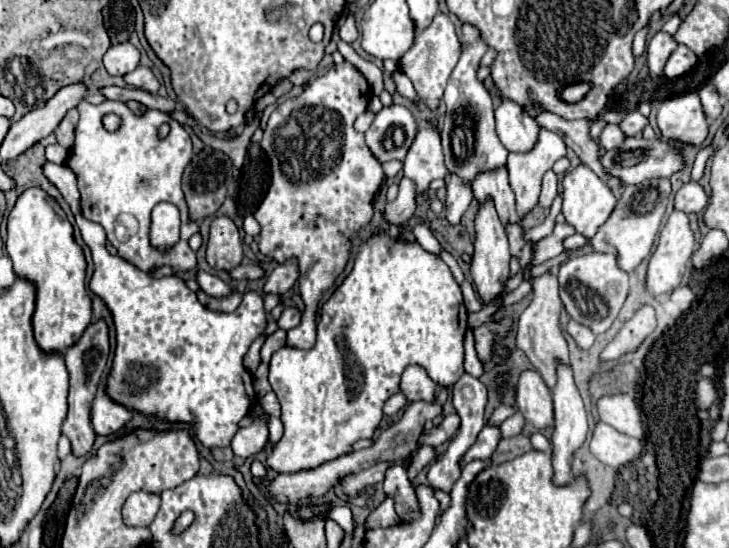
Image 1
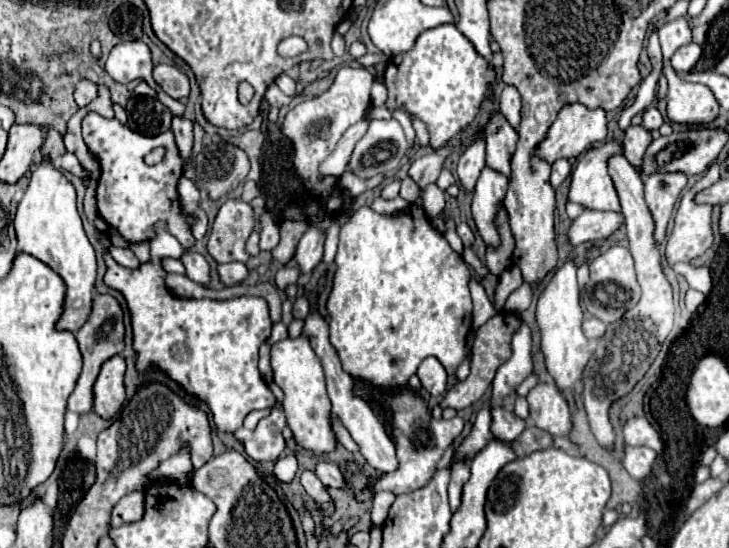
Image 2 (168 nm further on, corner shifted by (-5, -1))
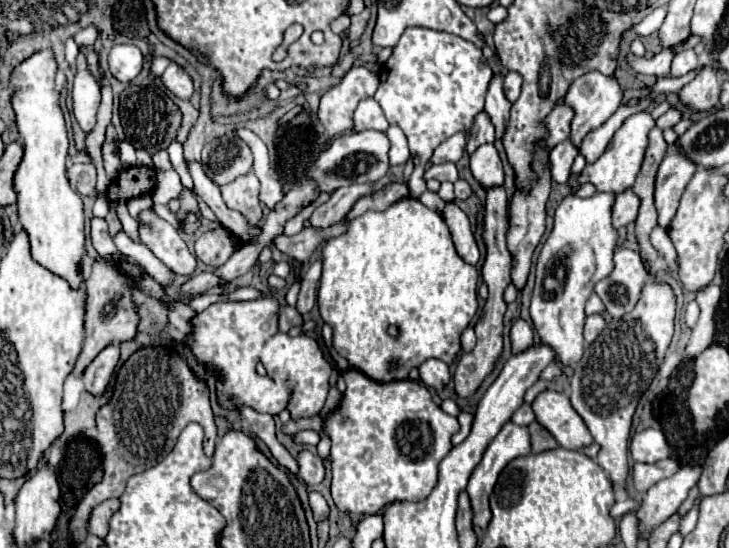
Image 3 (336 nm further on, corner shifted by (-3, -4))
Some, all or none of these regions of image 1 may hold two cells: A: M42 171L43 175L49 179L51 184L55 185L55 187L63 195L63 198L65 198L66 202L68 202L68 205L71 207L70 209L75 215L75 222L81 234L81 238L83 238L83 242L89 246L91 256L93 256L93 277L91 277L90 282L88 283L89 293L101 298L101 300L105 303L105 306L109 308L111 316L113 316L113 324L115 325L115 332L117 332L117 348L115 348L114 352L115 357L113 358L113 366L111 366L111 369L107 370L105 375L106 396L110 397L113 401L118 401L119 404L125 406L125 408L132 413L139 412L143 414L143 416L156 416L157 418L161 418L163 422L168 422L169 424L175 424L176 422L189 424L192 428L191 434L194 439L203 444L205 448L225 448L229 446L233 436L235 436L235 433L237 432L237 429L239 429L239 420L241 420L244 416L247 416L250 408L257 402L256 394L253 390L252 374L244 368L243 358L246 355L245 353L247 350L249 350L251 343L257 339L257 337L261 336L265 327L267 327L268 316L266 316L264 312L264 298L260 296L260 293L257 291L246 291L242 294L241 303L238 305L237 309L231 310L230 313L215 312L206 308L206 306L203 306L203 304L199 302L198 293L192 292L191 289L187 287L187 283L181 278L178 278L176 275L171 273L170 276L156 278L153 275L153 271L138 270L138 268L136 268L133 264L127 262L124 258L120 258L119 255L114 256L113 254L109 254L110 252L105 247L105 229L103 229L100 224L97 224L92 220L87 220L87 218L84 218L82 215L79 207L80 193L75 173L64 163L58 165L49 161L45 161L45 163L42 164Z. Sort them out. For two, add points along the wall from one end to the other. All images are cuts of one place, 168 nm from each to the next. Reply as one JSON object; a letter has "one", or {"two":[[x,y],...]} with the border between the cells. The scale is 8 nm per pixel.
{"A":"one"}

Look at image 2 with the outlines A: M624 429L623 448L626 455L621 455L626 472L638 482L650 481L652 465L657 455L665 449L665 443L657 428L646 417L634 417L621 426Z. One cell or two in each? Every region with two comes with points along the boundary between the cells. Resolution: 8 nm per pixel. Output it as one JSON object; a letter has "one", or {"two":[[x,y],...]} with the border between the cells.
{"A":{"two":[[624,444],[632,446],[644,445],[653,449],[658,454]]}}

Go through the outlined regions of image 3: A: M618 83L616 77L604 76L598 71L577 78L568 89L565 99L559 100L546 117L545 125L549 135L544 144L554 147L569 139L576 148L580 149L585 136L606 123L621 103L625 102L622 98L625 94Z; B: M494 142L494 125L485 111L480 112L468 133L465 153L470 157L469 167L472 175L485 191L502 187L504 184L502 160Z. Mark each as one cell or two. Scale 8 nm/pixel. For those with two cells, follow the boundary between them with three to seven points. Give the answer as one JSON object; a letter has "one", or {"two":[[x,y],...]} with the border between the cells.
{"A":{"two":[[563,100],[573,112],[569,121],[569,138]]},"B":{"two":[[493,143],[483,143],[469,156]]}}

